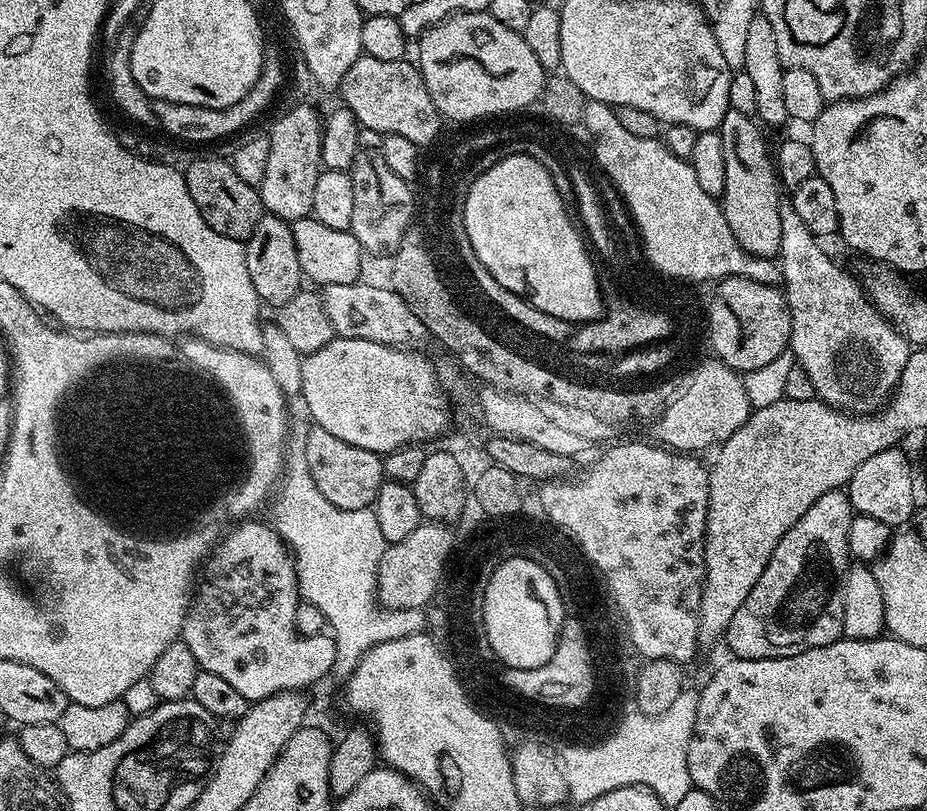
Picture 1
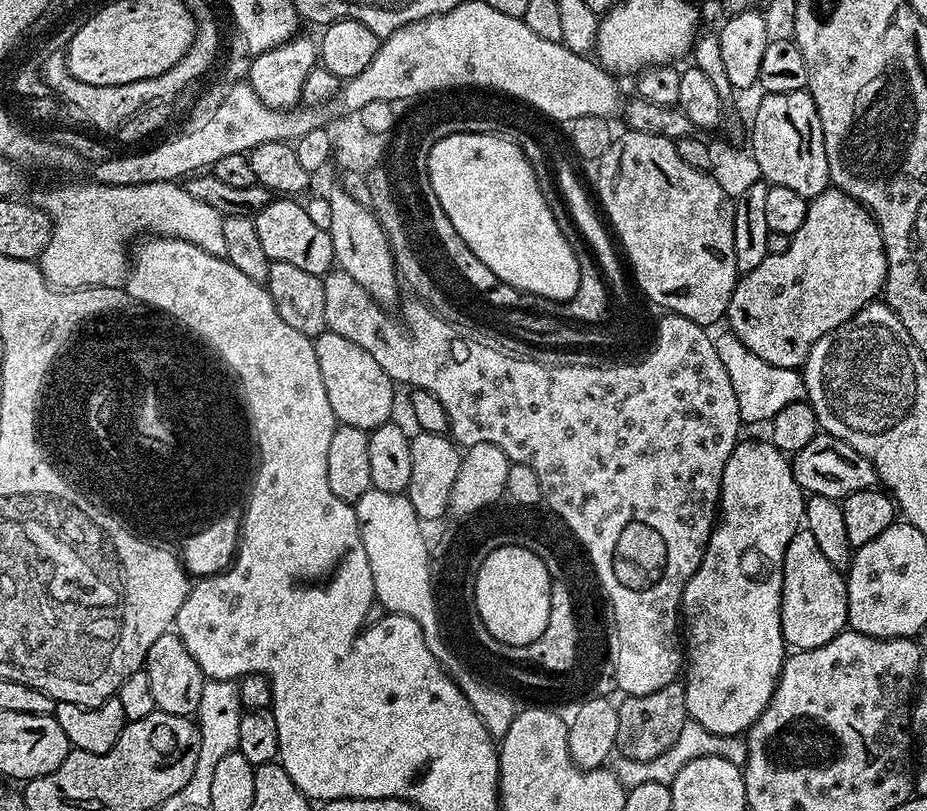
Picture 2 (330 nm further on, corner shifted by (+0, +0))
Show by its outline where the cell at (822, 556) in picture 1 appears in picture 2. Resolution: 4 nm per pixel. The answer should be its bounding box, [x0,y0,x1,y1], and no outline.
[782,530,848,649]

